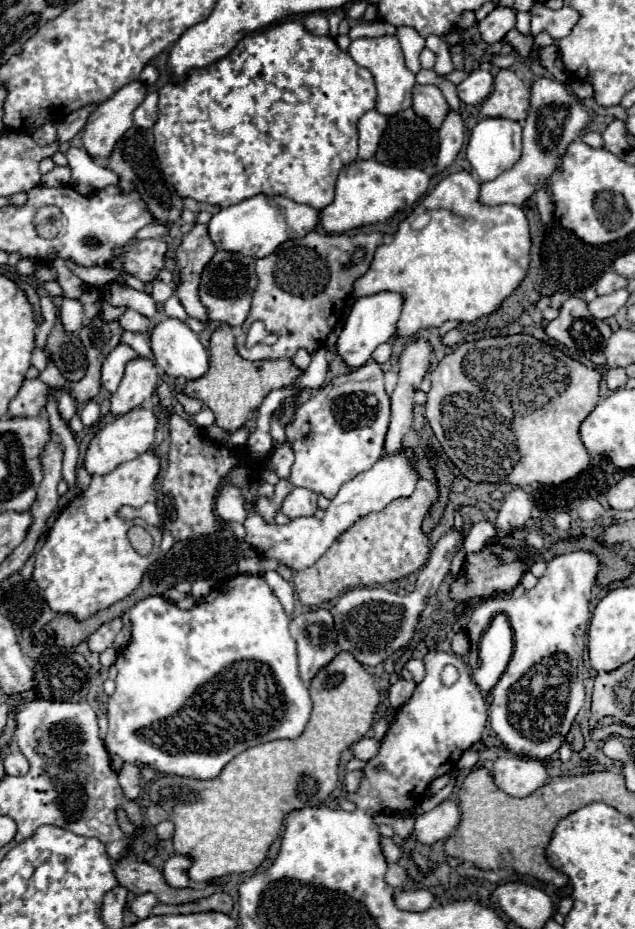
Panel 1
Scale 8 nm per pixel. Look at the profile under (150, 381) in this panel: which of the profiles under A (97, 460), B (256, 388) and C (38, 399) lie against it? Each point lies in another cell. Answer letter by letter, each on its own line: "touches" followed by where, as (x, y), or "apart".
A: touches (129, 411)
B: apart
C: apart

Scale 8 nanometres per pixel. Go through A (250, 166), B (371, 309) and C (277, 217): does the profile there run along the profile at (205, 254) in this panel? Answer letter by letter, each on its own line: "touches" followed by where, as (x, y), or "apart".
A: apart
B: apart
C: touches (211, 238)

